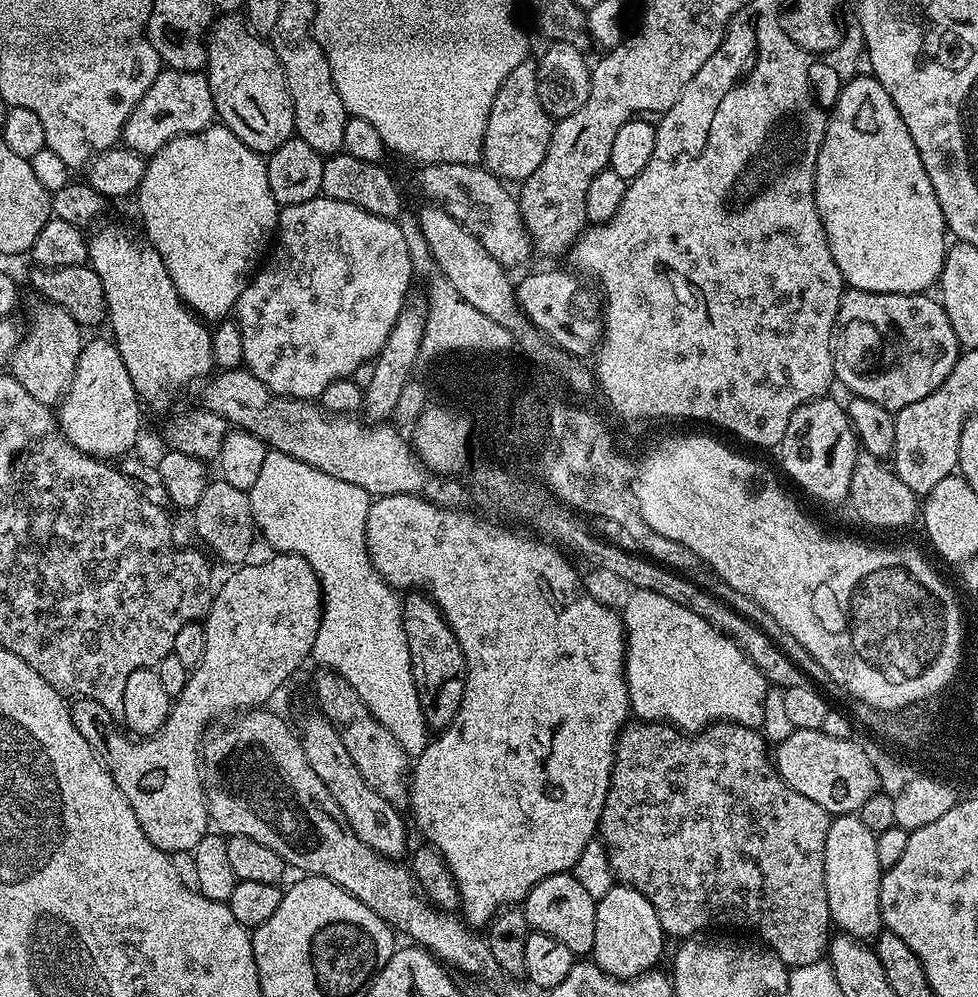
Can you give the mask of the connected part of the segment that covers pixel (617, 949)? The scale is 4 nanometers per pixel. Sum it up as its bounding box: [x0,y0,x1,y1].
[590,883,666,980]

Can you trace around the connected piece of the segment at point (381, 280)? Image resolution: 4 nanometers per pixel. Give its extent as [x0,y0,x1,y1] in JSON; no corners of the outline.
[234,194,414,401]

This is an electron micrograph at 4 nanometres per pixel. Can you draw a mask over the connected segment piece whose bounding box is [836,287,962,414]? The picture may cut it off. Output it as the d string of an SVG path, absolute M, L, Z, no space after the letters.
M849 287L840 300L840 309L836 318L862 318L878 324L880 328L890 328L902 334L900 352L902 364L898 364L898 372L890 376L890 386L886 386L884 398L878 406L895 414L910 402L918 402L926 398L950 374L957 358L962 354L960 339L954 334L954 326L950 326L950 318L946 314L939 299L928 297L919 292L864 292L860 288Z

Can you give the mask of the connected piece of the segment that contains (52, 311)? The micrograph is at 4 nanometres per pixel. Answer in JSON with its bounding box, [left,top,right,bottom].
[10,306,82,406]

